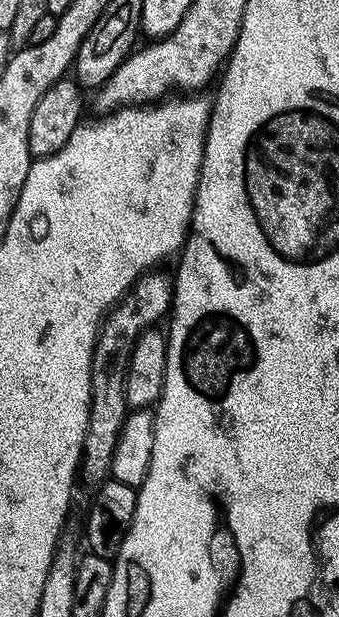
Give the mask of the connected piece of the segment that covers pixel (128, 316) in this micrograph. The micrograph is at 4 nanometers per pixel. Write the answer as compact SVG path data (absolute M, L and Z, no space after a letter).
M163 271L142 273L131 286L123 300L107 310L99 334L95 336L95 350L91 356L91 406L87 409L87 430L83 440L81 458L81 481L90 487L98 487L108 480L113 463L113 447L117 445L117 435L128 415L125 399L125 379L131 349L140 334L146 329L158 326L159 320L171 311L173 281Z

